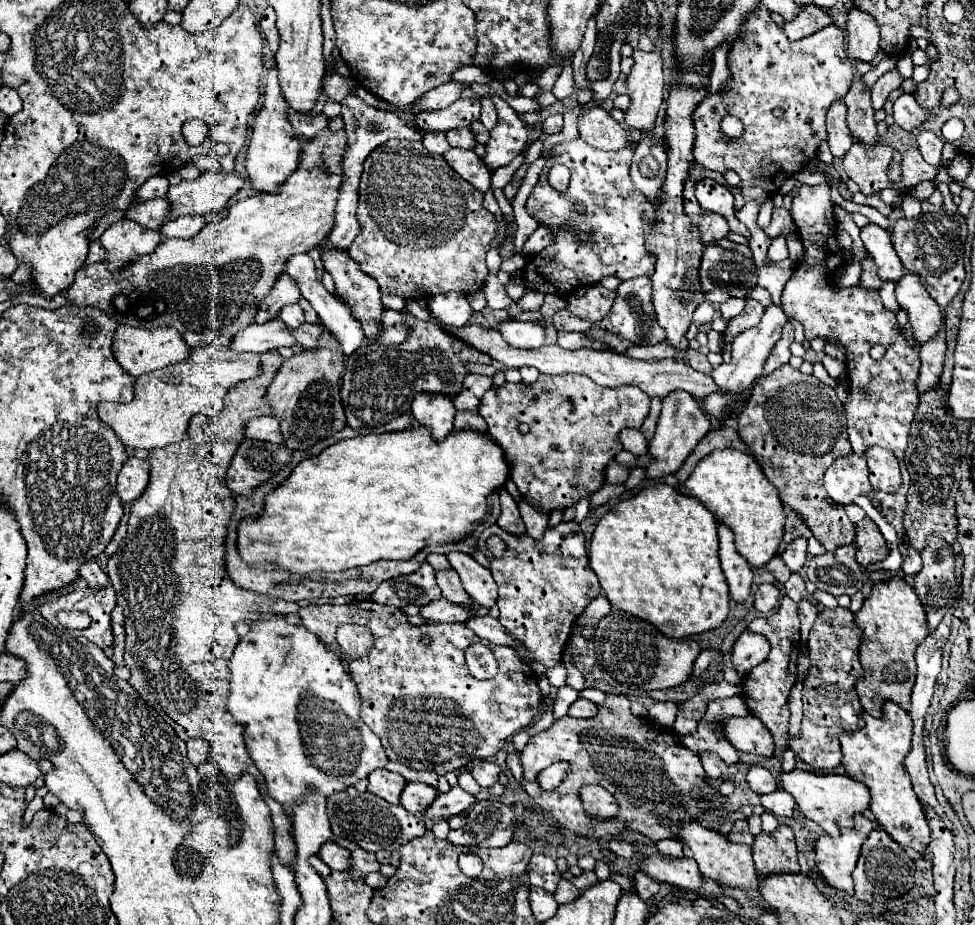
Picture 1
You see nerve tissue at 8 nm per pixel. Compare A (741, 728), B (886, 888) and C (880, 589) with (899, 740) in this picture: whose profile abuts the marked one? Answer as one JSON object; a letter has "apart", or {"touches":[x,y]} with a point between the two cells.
{"A":"apart","B":{"touches":[894,840]},"C":{"touches":[882,709]}}

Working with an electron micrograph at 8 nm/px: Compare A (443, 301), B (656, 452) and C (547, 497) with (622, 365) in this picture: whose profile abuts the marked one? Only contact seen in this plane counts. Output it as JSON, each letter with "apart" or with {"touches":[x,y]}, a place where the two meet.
{"A":{"touches":[459,326]},"B":{"touches":[685,392]},"C":{"touches":[597,383]}}

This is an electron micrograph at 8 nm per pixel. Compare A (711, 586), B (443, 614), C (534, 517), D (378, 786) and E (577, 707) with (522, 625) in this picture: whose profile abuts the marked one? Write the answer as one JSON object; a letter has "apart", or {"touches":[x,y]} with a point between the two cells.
{"A":{"touches":[593,571]},"B":"apart","C":{"touches":[536,540]},"D":"apart","E":"apart"}

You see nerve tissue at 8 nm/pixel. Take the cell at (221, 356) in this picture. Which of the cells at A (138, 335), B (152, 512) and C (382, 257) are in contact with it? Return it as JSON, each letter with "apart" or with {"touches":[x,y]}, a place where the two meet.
{"A":{"touches":[166,366]},"B":{"touches":[211,415]},"C":"apart"}

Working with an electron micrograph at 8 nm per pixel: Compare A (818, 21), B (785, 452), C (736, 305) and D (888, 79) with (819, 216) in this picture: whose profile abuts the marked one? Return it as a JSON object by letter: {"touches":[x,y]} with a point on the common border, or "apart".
{"A":"apart","B":{"touches":[837,459]},"C":"apart","D":"apart"}

